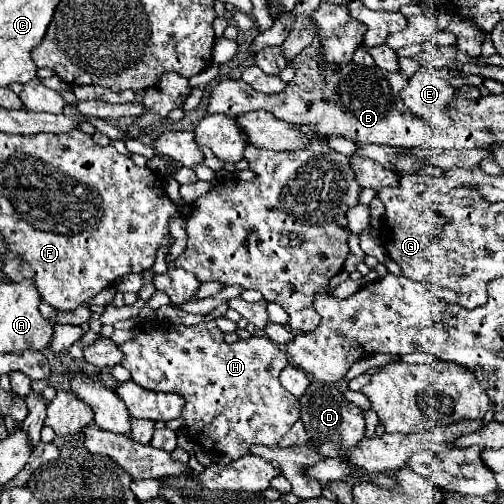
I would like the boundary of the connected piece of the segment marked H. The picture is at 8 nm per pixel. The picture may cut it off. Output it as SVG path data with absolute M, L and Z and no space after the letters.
M203 321L191 327L171 323L151 323L145 327L143 333L119 345L125 355L121 365L131 373L137 385L153 391L175 391L185 397L181 417L185 419L187 435L203 449L239 459L249 453L251 445L275 447L299 419L299 401L279 383L279 373L289 363L287 355L271 339L253 335L229 345L223 341L223 331L215 321Z

